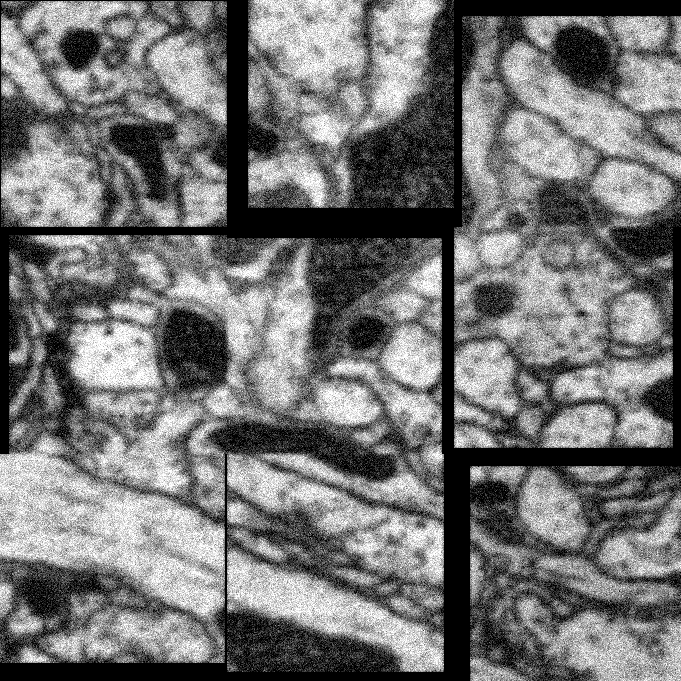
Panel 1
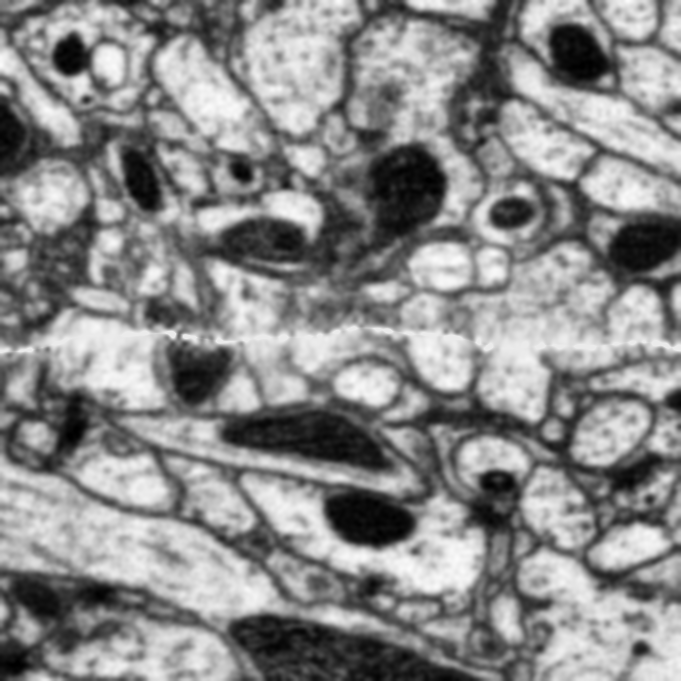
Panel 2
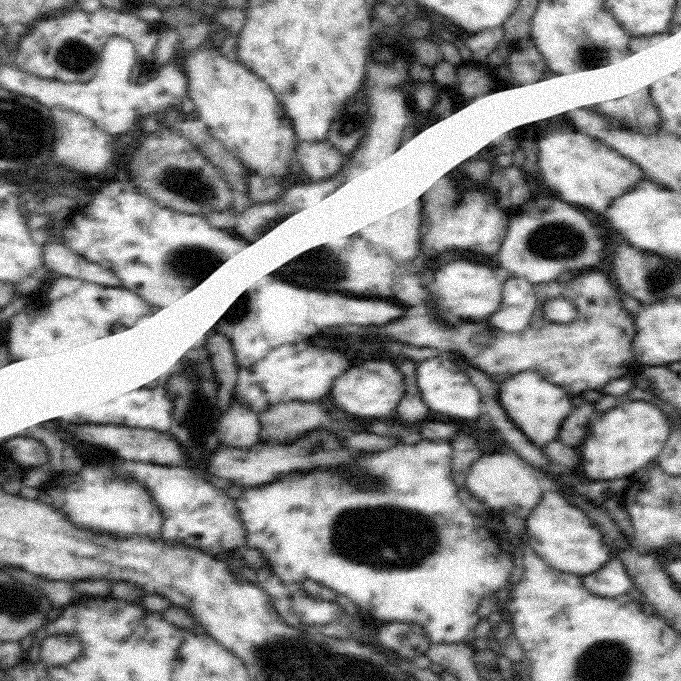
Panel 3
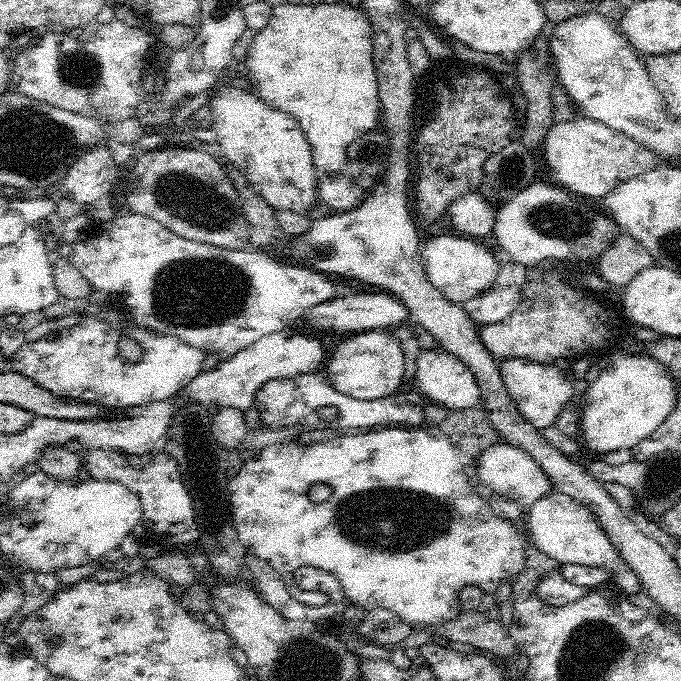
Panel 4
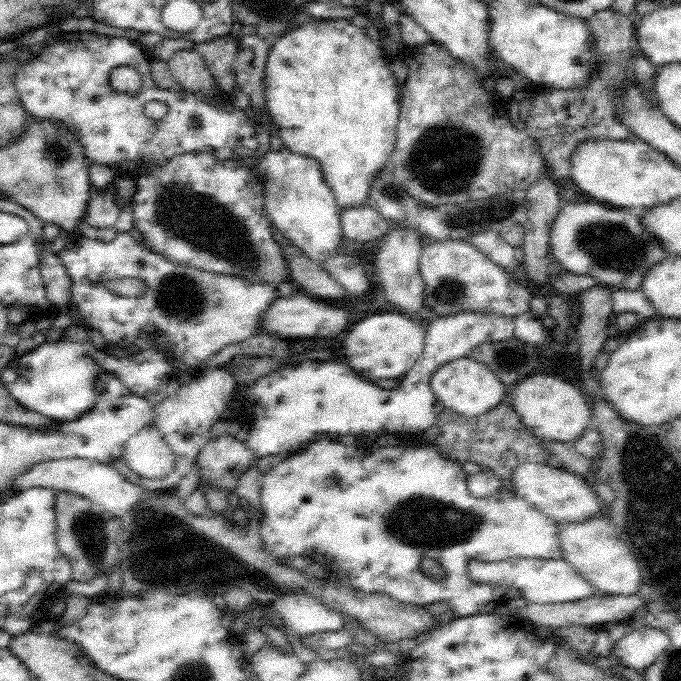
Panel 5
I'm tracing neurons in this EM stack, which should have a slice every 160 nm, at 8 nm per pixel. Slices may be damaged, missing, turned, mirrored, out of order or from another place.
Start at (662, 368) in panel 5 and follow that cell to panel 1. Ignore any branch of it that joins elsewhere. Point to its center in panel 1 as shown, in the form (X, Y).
(576, 434)

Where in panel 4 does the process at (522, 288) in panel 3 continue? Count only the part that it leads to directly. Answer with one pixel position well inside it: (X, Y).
(496, 304)

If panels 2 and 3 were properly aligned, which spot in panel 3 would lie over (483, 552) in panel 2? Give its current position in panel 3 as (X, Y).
(483, 570)

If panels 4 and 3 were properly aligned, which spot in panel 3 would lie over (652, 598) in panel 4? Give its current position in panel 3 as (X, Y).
(659, 611)

